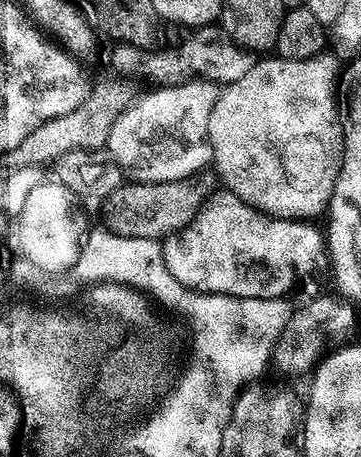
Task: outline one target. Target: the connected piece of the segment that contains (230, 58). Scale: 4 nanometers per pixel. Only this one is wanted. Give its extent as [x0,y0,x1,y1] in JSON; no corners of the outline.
[153,26,254,87]

